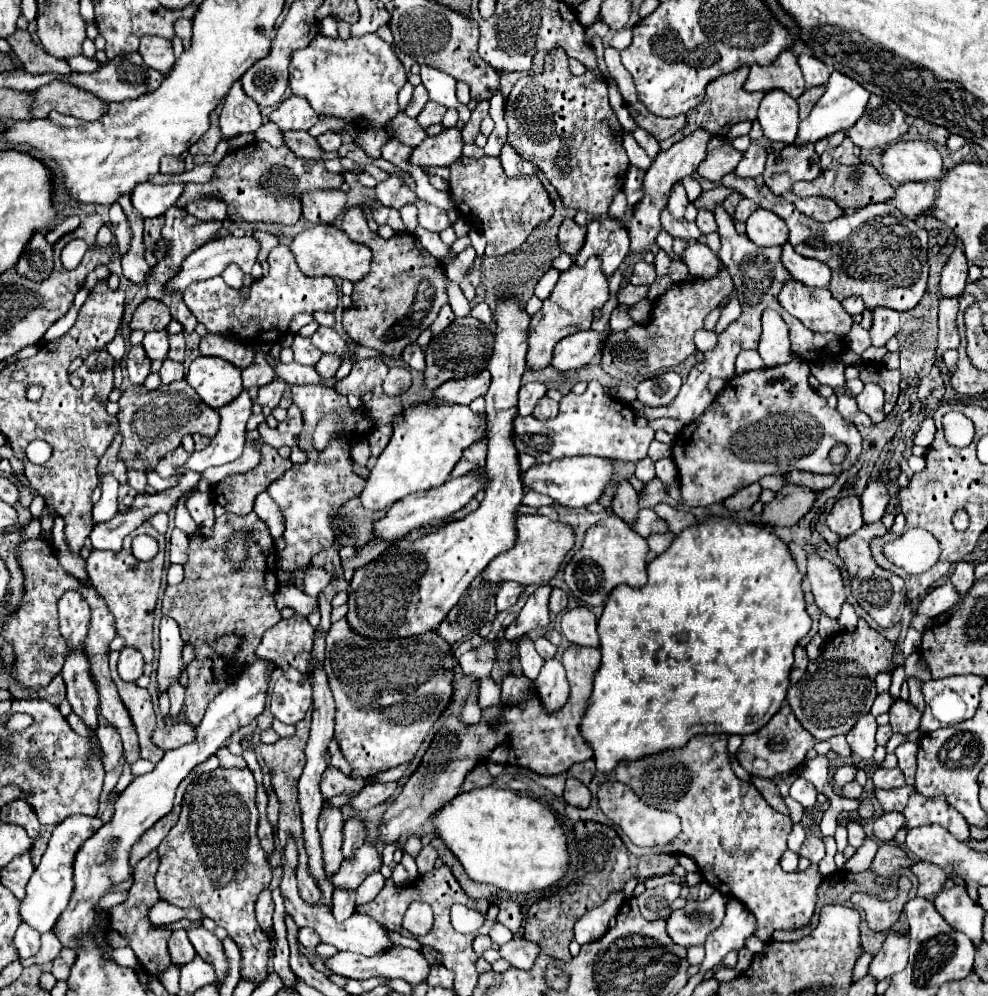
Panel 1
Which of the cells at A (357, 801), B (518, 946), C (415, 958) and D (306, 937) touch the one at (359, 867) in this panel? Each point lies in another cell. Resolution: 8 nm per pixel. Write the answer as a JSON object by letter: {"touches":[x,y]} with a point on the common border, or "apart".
{"A":"apart","B":"apart","C":"apart","D":"apart"}

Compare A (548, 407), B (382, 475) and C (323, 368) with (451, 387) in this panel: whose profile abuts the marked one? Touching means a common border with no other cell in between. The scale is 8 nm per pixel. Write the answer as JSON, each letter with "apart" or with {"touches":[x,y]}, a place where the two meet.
{"A":"apart","B":{"touches":[448,403]},"C":"apart"}

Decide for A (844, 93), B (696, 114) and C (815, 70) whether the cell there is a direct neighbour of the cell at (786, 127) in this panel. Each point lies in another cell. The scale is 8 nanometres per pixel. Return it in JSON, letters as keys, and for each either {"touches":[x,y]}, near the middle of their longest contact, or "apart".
{"A":{"touches":[797,131]},"B":{"touches":[759,106]},"C":"apart"}

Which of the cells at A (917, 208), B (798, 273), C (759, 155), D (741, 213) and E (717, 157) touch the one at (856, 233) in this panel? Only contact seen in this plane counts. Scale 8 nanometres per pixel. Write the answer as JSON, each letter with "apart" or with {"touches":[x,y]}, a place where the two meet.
{"A":{"touches":[903,213]},"B":{"touches":[813,259]},"C":{"touches":[741,178]},"D":{"touches":[751,201]},"E":{"touches":[725,175]}}

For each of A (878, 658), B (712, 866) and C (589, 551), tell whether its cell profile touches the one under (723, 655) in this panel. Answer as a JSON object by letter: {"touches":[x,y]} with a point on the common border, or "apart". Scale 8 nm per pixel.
{"A":{"touches":[786,693]},"B":{"touches":[655,754]},"C":{"touches":[627,585]}}

